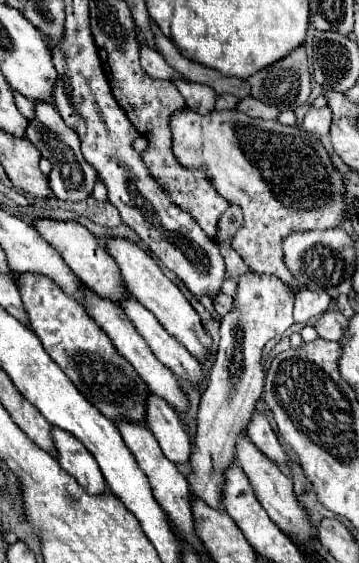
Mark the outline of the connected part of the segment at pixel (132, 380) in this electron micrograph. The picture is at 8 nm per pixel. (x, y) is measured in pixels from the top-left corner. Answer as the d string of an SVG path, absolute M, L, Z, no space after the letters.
M24 273L18 277L18 289L28 313L28 327L40 337L46 353L68 375L68 379L88 397L100 413L108 419L144 421L144 391L146 383L136 375L132 365L118 355L108 335L88 317L84 307L68 297L54 281L38 273Z

